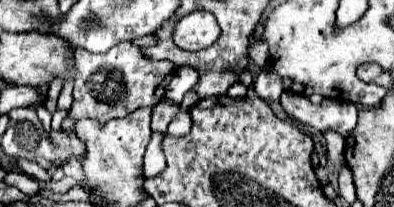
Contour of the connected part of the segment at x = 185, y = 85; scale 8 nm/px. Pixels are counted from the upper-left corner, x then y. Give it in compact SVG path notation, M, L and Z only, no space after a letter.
M180 67L174 71L174 77L170 81L170 85L166 87L166 97L172 99L182 99L186 91L190 91L198 81L198 73L190 67Z

